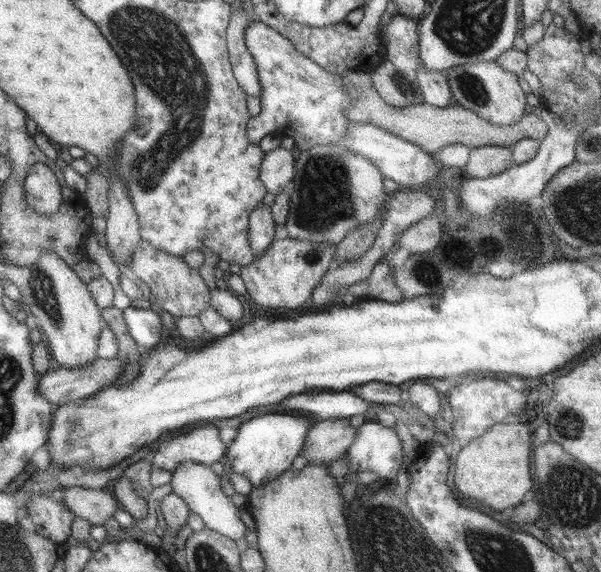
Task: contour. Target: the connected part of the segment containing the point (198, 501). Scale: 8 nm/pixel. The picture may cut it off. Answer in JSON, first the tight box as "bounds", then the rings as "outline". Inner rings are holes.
{"bounds":[170,461,246,546],"outline":[[[182,461],[171,472],[170,488],[172,493],[178,495],[188,506],[191,513],[202,520],[205,529],[218,532],[227,539],[235,540],[240,546],[244,546],[246,528],[240,520],[239,510],[231,503],[231,498],[222,493],[221,477],[205,464],[194,461]]]}

